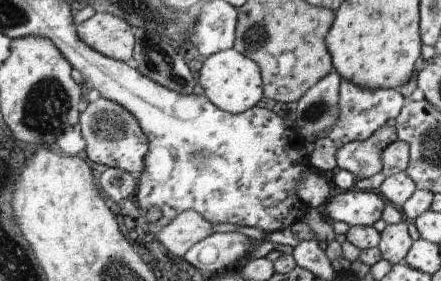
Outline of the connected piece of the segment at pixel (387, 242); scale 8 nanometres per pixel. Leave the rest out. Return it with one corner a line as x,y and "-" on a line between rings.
404,218
400,223
387,225
380,232
381,240
377,247
382,252
382,258
392,265
404,261
405,255
411,248
413,240
407,231
409,222

